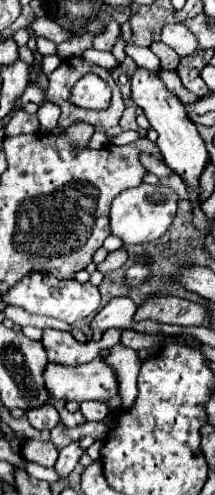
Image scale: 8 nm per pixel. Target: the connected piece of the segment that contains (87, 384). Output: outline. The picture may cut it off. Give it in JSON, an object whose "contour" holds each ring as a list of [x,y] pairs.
{"contour":[[[99,357],[87,365],[77,365],[77,367],[65,367],[65,365],[49,363],[45,369],[45,385],[47,385],[53,399],[67,399],[67,401],[77,401],[77,403],[103,401],[109,405],[111,411],[121,409],[119,383],[117,383],[115,369]]]}

